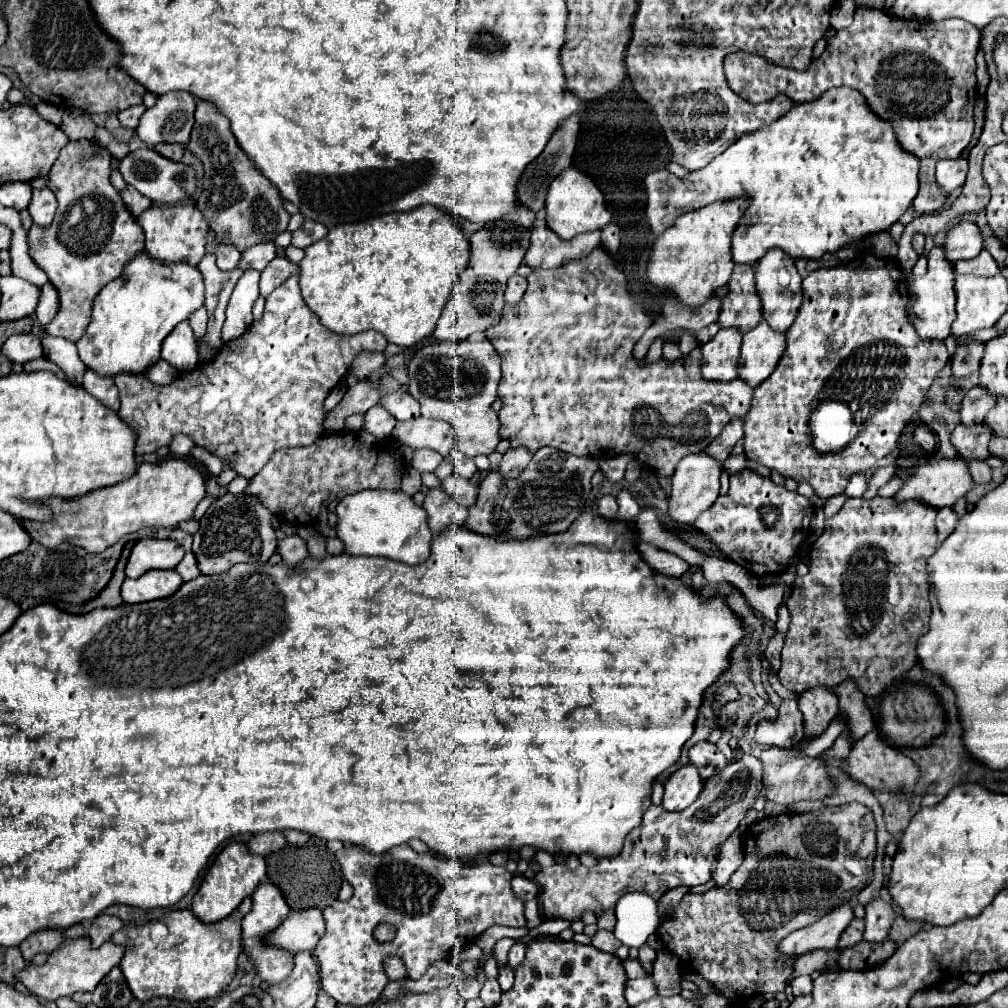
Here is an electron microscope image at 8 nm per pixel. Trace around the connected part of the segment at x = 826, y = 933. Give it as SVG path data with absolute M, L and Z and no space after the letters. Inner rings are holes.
M844 903L838 909L834 909L832 913L824 915L820 921L804 927L804 929L792 931L788 937L784 937L784 941L780 941L778 949L786 957L800 957L804 953L812 953L818 949L832 951L832 949L836 949L842 931L848 927L848 923L852 919L854 919L852 907L848 903Z

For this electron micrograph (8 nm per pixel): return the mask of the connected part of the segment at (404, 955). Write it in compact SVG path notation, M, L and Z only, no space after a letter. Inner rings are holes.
M352 845L344 847L336 853L338 863L342 867L344 879L352 885L354 895L348 903L332 903L328 909L324 909L324 923L326 931L320 937L318 951L314 955L320 963L320 979L322 989L334 997L338 1003L350 1003L350 1005L368 1005L380 997L386 985L386 975L382 969L382 961L388 955L398 955L404 965L408 967L410 979L420 979L426 969L438 961L445 959L451 953L452 947L461 942L460 935L471 935L471 945L482 934L484 929L492 925L506 925L506 927L524 927L524 903L512 893L510 879L512 873L506 871L506 867L496 867L489 862L473 867L460 865L456 859L440 859L430 853L416 853L410 845L398 845L392 847L388 853L368 853L364 847ZM378 923L392 923L396 925L398 933L396 939L390 943L378 943L372 937L372 931Z

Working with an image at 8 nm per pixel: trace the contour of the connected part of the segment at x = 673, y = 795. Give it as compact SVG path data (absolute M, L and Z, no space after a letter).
M684 765L678 771L674 771L664 781L664 797L662 807L668 811L682 811L690 803L696 801L696 797L702 791L702 779L694 765Z

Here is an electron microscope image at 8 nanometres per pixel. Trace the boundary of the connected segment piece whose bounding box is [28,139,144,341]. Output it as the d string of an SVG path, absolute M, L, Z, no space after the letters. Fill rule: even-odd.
M82 139L68 143L48 175L48 189L58 199L58 211L52 225L32 225L28 247L34 263L48 275L60 295L60 311L44 327L46 333L78 341L92 315L94 297L104 285L124 273L126 263L144 251L144 231L126 209L120 193L110 183L110 155L96 149L94 141ZM80 205L80 215L70 215Z

